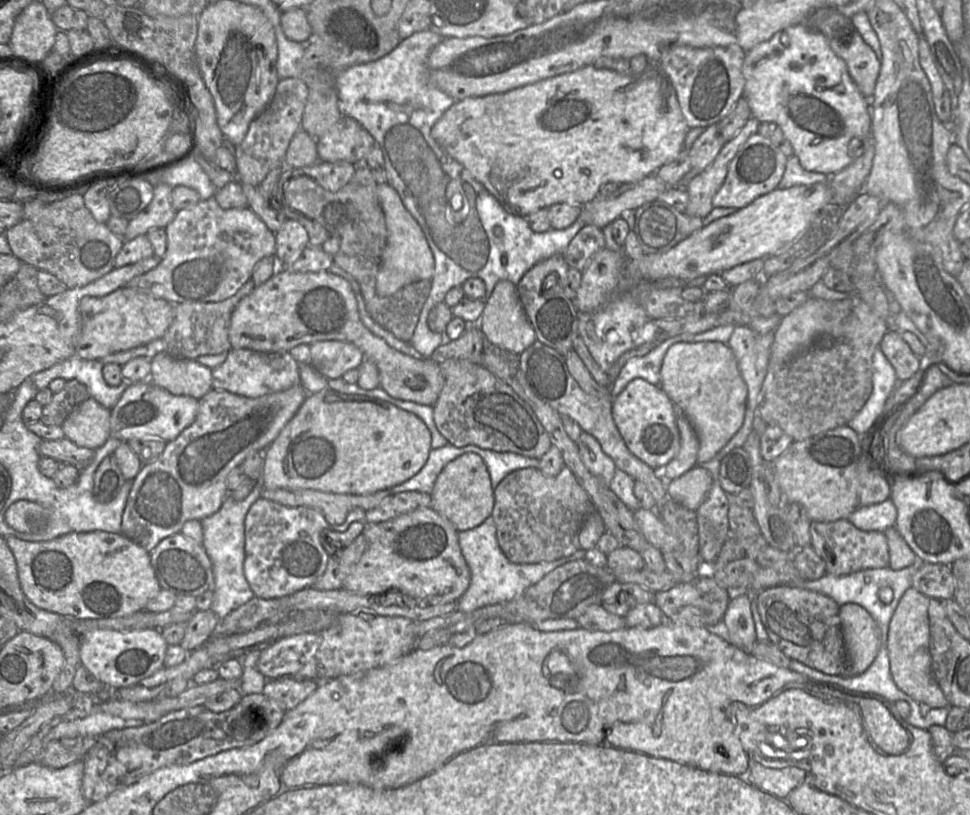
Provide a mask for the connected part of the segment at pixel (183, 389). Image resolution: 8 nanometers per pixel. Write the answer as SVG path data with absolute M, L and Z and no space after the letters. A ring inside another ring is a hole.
M159 352L151 358L150 380L174 395L202 398L212 387L212 369L196 360Z

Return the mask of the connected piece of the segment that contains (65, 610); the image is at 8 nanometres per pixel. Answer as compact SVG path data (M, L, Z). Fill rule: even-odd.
M107 531L71 532L48 541L26 541L6 536L18 570L21 589L37 607L78 619L101 619L129 616L145 610L147 603L161 591L151 565L150 552L122 533Z

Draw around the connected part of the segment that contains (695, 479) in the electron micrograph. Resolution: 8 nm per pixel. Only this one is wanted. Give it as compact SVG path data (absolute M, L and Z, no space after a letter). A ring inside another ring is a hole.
M695 466L673 481L666 481L667 496L676 503L696 511L706 499L712 476L706 469Z

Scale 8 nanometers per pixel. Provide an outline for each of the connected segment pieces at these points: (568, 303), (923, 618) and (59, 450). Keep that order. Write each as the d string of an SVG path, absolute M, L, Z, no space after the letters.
M554 255L535 264L516 285L537 340L562 354L567 354L573 349L575 336L578 335L577 326L580 313L575 303L575 291L567 286L568 269L563 256Z
M913 587L908 588L893 613L888 631L888 655L890 672L896 686L916 701L931 708L941 708L949 704L934 678L929 650L929 608L930 598Z
M68 438L43 440L39 451L42 457L53 458L62 464L71 464L79 470L90 464L95 454L95 450L80 447Z

